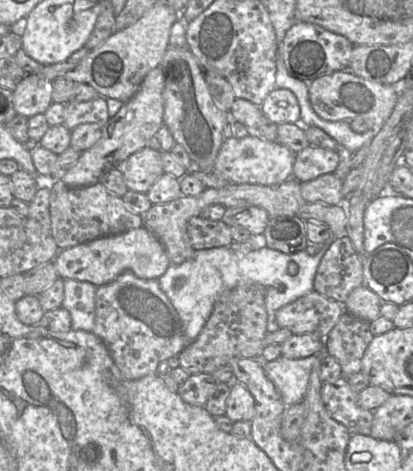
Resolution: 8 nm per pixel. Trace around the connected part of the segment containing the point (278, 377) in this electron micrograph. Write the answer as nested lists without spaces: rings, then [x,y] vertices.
[[[280,356],[271,362],[263,362],[265,375],[275,385],[287,407],[304,399],[312,367],[319,356],[299,359]]]

